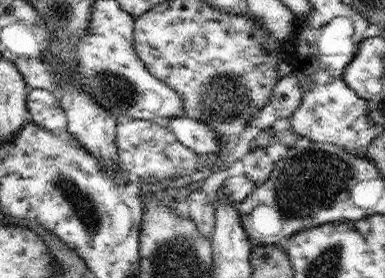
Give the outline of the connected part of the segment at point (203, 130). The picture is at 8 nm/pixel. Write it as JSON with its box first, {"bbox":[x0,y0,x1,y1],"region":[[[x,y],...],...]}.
{"bbox":[163,115,219,155],"region":[[[177,115],[163,121],[165,128],[175,134],[176,140],[183,146],[193,150],[197,155],[207,155],[219,151],[219,138],[213,128],[196,118]]]}

